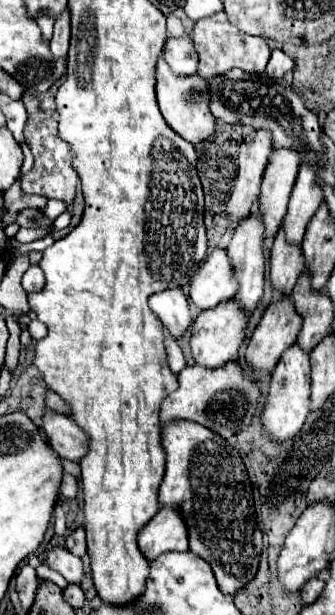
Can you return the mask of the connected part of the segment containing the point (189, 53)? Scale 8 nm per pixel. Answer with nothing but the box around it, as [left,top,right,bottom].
[163,34,197,76]

